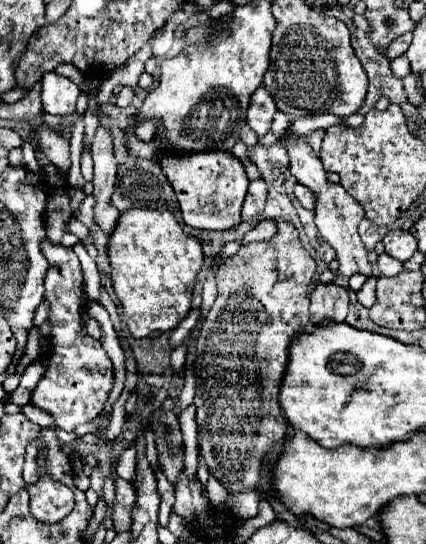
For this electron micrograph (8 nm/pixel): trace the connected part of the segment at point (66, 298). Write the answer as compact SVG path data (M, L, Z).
M50 239L42 241L42 253L48 261L44 301L50 307L46 321L52 325L48 335L48 351L52 355L48 355L44 379L40 379L32 391L30 403L50 413L60 429L74 431L76 425L90 423L104 409L114 383L114 367L100 340L82 331L82 315L88 299L84 297L84 277L76 253L64 245L54 245Z

